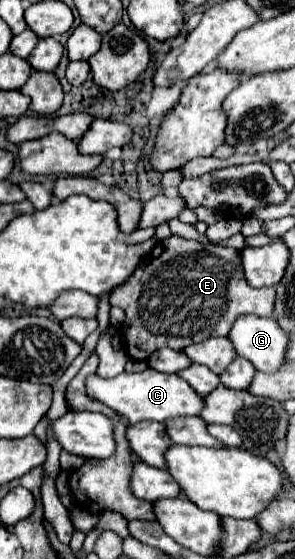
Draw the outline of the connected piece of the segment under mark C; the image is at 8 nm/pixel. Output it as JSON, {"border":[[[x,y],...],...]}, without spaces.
{"border":[[[144,369],[140,373],[120,373],[112,379],[104,379],[96,373],[92,373],[86,379],[86,395],[94,401],[102,401],[122,417],[128,417],[128,421],[134,425],[138,421],[166,421],[170,417],[186,417],[186,415],[198,415],[204,399],[190,389],[190,385],[178,377],[178,375],[166,375],[152,369]]]}

